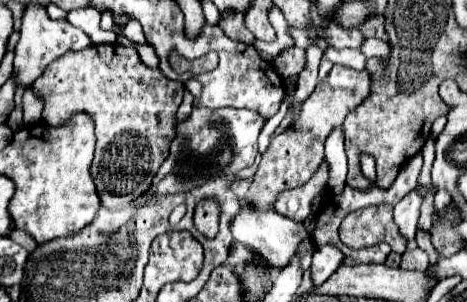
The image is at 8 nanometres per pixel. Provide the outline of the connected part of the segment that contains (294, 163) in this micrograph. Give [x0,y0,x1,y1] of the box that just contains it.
[243,64,371,210]

